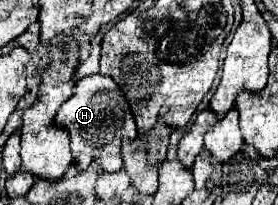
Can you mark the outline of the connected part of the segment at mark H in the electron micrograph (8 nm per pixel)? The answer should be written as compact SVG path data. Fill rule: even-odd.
M99 73L77 81L73 97L61 105L55 123L71 133L71 149L77 167L89 167L95 161L105 173L113 173L123 167L121 141L125 137L137 137L137 125L123 91L111 77Z

